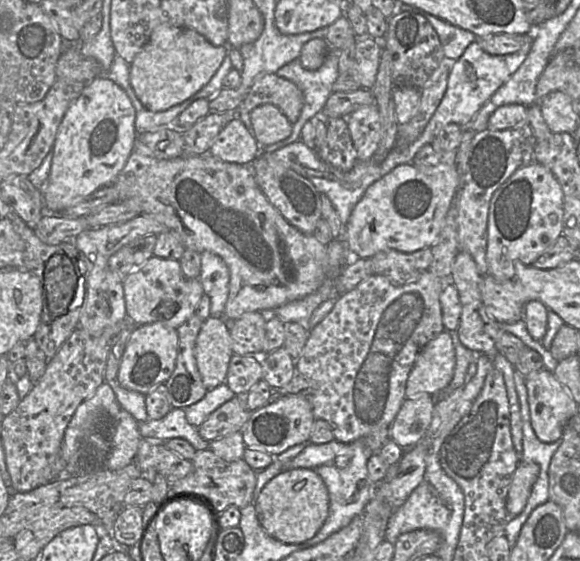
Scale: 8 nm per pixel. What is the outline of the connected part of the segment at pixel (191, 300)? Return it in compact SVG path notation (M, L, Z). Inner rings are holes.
M152 256L123 280L127 318L135 325L161 322L177 328L195 314L204 295L198 278L186 278L179 261Z

